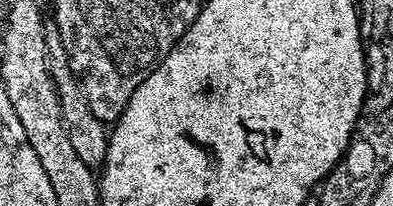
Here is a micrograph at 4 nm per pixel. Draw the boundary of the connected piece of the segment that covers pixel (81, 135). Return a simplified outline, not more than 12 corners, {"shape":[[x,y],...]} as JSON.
{"shape":[[53,17],[43,18],[43,53],[61,122],[90,169],[107,157],[109,131],[95,113]]}

